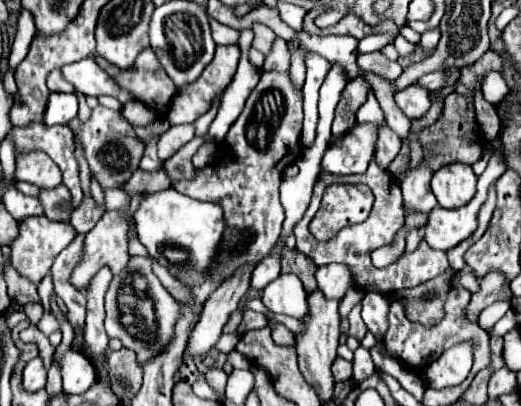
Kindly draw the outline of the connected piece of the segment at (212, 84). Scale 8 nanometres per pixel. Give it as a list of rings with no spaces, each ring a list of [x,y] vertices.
[[[238,45],[217,46],[212,65],[208,65],[198,81],[188,85],[188,89],[176,97],[170,107],[168,121],[178,125],[178,121],[194,121],[204,115],[216,99],[216,89],[226,89],[234,77],[240,54]]]

